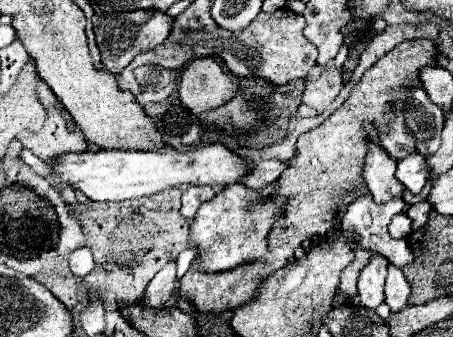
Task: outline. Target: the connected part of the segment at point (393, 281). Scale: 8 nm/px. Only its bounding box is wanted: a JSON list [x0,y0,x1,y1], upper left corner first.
[385,266,409,312]

